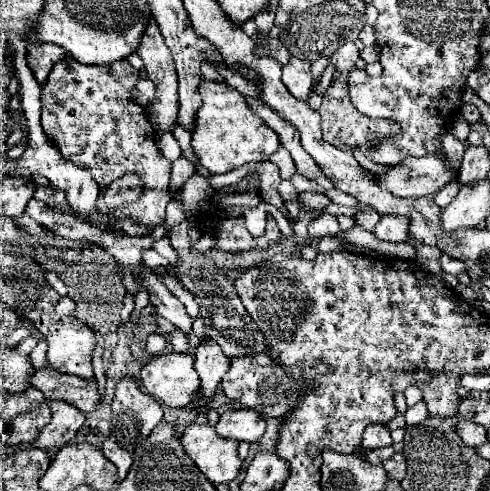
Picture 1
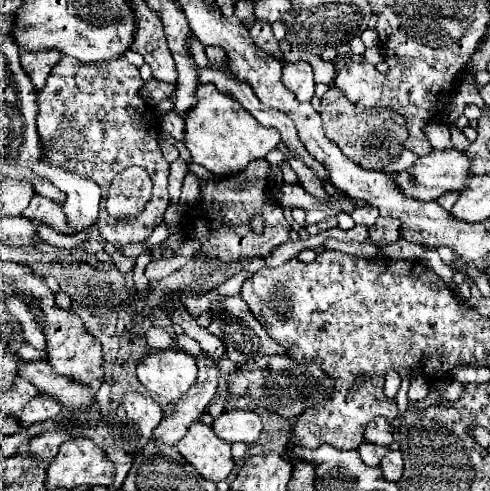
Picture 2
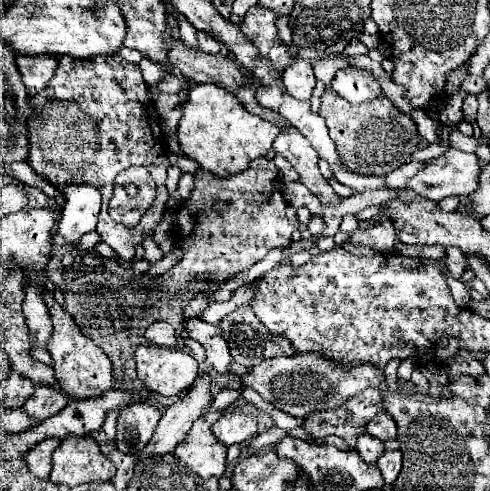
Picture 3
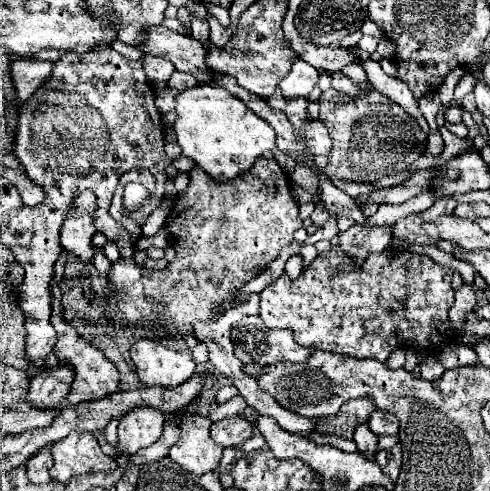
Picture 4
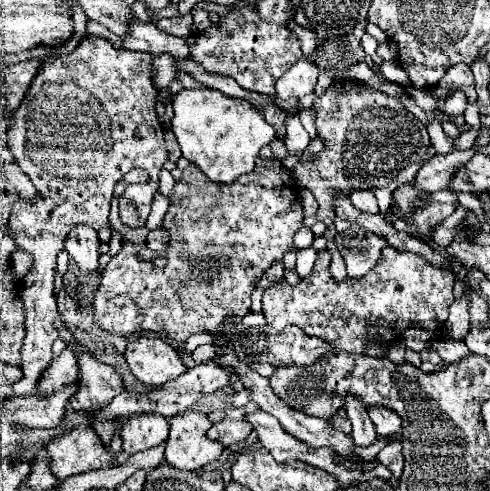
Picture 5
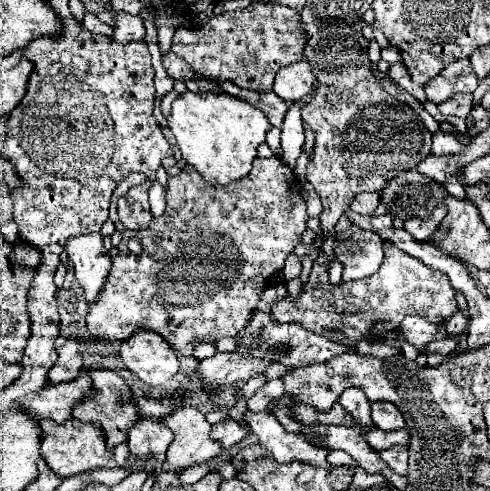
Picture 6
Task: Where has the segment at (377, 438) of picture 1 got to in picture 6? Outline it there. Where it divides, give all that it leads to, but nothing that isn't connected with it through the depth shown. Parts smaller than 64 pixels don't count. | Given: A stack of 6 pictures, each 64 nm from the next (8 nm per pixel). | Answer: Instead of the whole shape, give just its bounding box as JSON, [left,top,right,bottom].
[372,402,404,432]

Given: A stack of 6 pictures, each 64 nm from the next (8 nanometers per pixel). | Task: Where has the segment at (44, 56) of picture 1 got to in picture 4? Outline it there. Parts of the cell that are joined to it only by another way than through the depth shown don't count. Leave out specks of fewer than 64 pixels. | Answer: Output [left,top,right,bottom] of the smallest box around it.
[10,58,52,104]

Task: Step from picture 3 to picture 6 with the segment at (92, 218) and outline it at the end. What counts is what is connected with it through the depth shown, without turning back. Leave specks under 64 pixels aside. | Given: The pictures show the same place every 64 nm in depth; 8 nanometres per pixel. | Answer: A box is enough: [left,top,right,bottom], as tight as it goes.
[66,234,112,308]

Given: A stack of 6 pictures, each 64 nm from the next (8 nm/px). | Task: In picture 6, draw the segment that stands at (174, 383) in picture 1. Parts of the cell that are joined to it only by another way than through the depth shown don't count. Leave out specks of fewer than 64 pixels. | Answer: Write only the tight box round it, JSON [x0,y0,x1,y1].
[120,328,178,386]

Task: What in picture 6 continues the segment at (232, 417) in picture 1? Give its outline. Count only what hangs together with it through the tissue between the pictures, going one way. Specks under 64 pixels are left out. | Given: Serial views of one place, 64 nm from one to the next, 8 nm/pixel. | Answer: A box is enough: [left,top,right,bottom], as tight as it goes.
[210,418,250,448]

